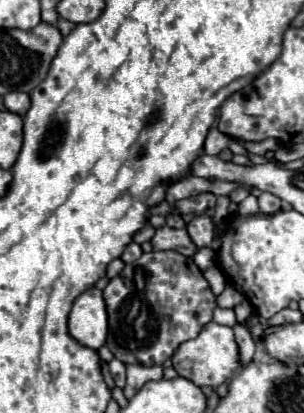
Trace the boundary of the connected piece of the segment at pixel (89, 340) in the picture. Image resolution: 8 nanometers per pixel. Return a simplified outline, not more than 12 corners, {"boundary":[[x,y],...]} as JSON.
{"boundary":[[100,289],[76,297],[70,335],[84,347],[106,343],[108,317]]}

